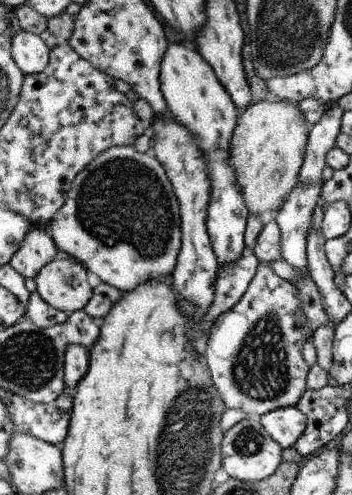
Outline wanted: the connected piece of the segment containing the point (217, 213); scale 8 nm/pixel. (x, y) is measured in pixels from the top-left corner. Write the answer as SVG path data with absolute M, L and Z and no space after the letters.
M169 44L168 51L164 55L164 61L160 67L160 90L164 94L168 104L168 116L175 119L177 123L183 124L197 138L199 148L207 156L209 172L211 172L211 202L208 207L208 236L212 242L212 248L217 256L217 261L221 266L235 265L233 262L240 260L244 253L244 234L247 232L249 210L246 206L244 196L240 192L240 187L236 182L236 171L230 166L232 135L236 131L241 111L233 103L231 96L220 80L215 78L215 72L209 62L199 56L197 50L189 50L187 46L181 44Z

